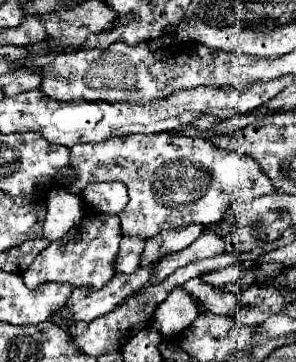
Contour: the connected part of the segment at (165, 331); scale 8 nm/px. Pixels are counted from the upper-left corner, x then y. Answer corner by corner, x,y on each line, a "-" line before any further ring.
175,287
156,308
152,325
163,337
171,337
183,332
198,315
199,309
195,307
193,299
189,299
181,287

